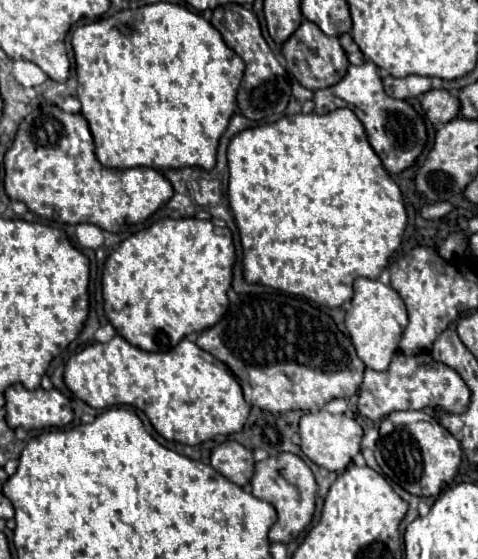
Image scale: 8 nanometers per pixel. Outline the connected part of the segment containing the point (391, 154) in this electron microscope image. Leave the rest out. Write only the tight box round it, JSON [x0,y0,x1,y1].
[314,60,428,174]

